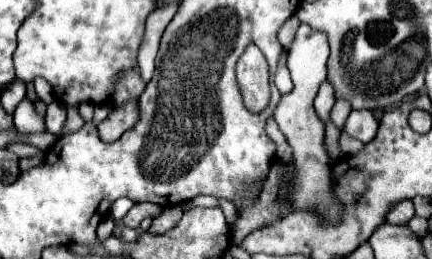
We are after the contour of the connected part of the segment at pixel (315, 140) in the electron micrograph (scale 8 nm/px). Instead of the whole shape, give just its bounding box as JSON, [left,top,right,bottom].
[275,23,343,225]

